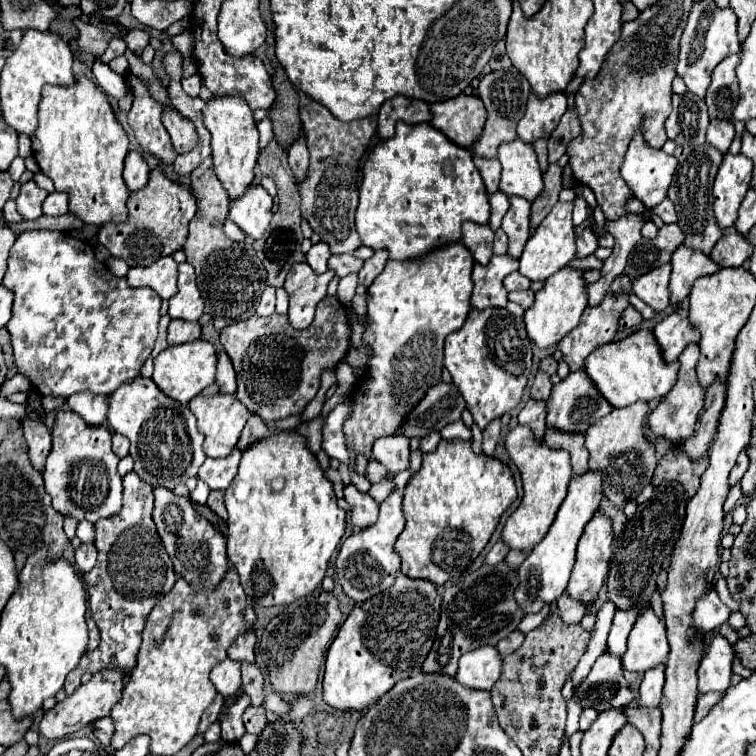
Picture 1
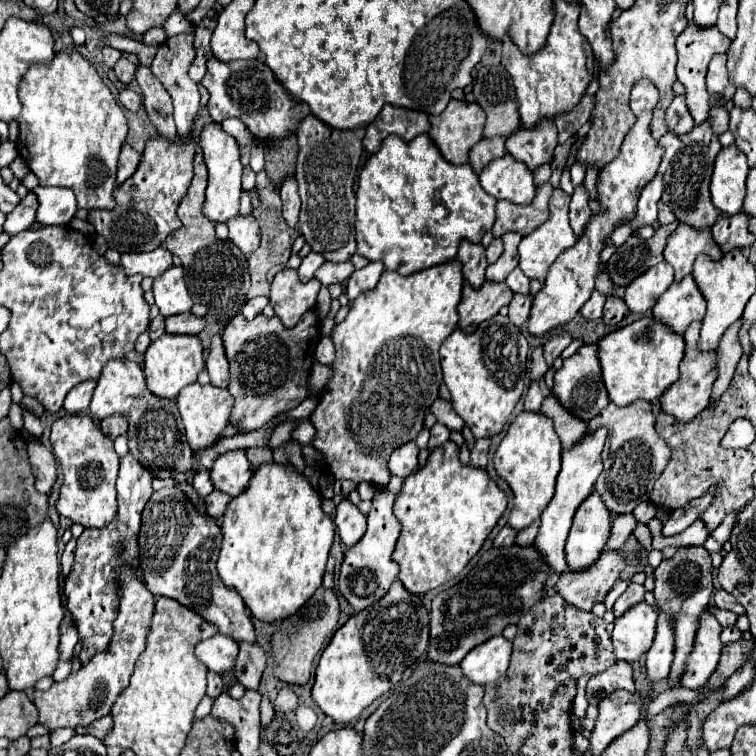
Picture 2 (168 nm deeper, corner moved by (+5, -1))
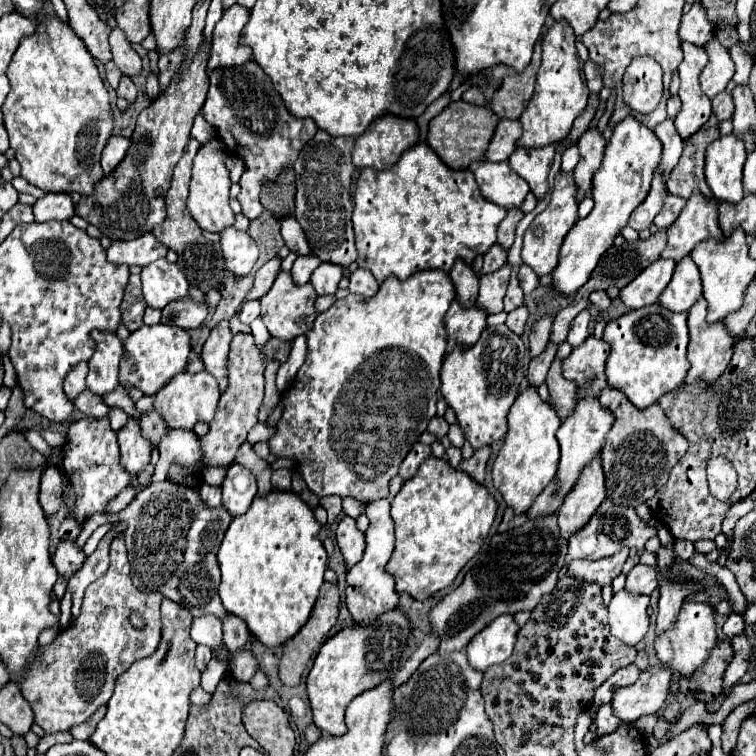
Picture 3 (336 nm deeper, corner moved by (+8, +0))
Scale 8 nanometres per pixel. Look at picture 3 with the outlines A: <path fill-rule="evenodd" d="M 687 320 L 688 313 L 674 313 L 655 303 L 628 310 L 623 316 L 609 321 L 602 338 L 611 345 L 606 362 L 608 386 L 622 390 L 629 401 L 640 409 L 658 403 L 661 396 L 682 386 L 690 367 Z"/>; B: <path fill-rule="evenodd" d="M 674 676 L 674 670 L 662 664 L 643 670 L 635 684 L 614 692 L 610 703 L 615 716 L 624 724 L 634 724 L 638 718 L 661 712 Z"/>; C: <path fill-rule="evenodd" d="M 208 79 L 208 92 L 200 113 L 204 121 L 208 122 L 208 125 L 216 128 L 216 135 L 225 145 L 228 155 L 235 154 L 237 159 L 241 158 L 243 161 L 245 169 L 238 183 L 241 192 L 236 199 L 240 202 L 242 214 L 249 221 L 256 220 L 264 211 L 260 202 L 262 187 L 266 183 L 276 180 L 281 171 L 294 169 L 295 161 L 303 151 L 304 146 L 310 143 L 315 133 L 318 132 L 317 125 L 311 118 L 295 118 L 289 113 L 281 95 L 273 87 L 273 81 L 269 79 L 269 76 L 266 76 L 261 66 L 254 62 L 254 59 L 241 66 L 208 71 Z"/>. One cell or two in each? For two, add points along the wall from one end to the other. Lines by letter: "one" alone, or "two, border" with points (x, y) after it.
A: one
B: one
C: one

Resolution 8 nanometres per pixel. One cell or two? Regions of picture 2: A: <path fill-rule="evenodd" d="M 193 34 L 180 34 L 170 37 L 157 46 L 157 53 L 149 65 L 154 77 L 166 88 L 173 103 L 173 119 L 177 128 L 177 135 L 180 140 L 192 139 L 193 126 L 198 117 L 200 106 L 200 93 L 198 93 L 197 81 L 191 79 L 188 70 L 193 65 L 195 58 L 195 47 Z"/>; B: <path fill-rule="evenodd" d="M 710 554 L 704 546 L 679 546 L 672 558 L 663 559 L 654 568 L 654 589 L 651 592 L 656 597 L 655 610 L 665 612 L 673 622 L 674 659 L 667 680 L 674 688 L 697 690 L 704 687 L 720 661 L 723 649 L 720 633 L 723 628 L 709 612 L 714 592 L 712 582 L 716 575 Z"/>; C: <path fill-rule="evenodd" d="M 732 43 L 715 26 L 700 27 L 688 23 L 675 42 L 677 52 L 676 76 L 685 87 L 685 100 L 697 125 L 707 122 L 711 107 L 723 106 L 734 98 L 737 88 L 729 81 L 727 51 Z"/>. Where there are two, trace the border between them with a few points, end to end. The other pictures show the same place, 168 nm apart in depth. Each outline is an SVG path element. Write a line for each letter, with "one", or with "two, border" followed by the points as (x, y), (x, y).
A: one
B: two, border (708, 610), (698, 619), (693, 647), (689, 652), (681, 674), (680, 684), (682, 686)
C: two, border (726, 54), (717, 53), (708, 63), (705, 82), (708, 103), (711, 106)

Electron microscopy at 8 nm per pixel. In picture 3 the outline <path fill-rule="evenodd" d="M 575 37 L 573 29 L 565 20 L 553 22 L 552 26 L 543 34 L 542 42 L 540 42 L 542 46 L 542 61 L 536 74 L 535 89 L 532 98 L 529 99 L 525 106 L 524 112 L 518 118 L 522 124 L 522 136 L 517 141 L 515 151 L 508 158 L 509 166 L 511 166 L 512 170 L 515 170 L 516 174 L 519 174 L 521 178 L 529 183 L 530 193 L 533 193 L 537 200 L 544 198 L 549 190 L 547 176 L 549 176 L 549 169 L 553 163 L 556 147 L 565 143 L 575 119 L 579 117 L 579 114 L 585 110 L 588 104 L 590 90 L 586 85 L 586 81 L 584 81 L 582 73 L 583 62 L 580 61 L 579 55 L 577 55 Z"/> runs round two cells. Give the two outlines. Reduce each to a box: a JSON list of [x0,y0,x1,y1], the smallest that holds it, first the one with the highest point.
[[518,22,590,148],[508,145,556,200]]

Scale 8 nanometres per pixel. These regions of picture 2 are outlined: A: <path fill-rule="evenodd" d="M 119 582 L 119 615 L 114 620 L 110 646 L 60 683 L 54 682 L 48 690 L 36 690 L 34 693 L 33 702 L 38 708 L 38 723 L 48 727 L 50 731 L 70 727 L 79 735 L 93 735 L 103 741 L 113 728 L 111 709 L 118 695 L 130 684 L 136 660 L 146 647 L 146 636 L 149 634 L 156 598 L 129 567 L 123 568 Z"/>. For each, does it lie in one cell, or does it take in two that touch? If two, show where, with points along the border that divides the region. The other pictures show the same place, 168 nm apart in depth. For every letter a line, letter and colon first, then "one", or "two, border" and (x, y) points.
A: two, border (110, 714), (103, 715), (87, 725), (80, 725), (75, 730)

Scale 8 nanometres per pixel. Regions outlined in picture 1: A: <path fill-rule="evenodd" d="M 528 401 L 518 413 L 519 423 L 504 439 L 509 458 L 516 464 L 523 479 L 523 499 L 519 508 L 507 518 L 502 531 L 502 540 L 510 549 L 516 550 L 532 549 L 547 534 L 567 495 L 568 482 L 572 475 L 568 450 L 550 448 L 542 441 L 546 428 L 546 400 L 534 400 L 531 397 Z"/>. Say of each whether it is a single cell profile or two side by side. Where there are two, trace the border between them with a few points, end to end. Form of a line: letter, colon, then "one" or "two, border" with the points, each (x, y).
A: two, border (518, 424), (524, 424), (541, 441)

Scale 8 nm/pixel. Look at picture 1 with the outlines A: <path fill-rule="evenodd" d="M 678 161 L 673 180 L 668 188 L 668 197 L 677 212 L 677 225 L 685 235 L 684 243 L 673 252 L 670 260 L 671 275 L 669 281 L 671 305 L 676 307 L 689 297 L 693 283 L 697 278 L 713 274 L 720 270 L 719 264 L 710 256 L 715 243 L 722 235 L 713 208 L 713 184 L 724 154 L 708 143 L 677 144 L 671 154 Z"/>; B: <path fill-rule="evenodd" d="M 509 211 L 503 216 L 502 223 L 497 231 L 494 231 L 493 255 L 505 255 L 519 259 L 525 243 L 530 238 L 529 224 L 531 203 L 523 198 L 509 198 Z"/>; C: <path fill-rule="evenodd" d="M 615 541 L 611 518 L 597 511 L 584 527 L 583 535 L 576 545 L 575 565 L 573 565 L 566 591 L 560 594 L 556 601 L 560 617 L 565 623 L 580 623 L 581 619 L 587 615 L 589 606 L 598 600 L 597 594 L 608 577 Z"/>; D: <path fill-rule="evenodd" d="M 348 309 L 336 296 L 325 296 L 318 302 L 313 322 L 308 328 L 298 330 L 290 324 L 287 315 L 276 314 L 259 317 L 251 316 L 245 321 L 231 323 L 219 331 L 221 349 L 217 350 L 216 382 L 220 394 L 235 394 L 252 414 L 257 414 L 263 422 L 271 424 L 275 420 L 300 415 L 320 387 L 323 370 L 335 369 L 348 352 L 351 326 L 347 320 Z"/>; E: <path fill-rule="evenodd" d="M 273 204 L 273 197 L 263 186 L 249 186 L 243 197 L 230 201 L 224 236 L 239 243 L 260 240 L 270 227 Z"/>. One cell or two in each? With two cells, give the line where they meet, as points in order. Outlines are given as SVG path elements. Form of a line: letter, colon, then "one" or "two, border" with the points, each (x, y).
A: two, border (683, 243), (696, 248), (709, 253)
B: two, border (500, 227), (507, 239), (507, 253)
C: two, border (566, 590), (572, 597), (581, 600), (588, 606)
D: two, border (221, 347), (234, 369), (235, 392)
E: two, border (227, 219), (230, 219), (236, 225), (247, 240)

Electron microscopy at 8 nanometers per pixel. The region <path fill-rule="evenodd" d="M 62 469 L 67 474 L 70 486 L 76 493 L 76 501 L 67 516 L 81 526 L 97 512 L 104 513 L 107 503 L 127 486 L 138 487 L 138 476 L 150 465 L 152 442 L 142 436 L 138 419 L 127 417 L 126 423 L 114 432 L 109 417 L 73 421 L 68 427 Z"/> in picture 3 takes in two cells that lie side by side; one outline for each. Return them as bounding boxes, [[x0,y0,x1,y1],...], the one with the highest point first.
[[62,417,131,526],[116,417,152,488]]

